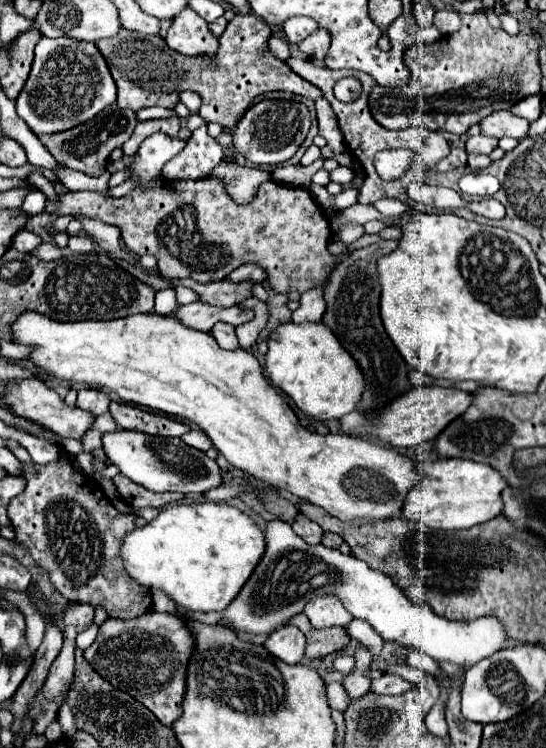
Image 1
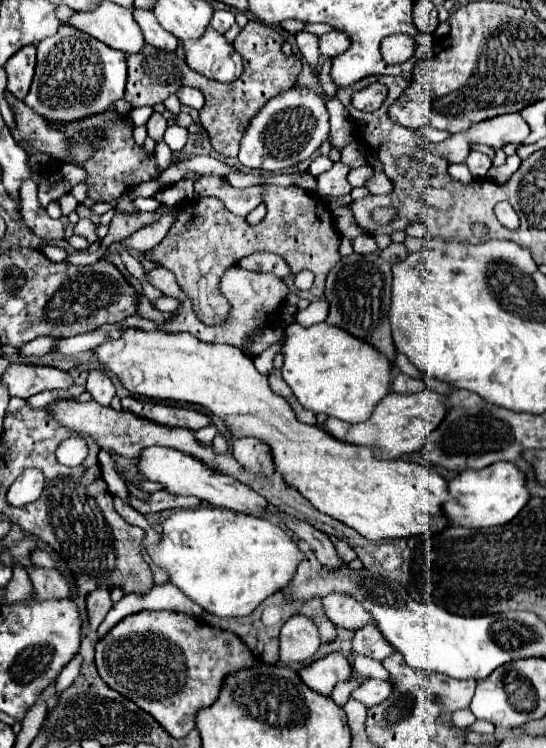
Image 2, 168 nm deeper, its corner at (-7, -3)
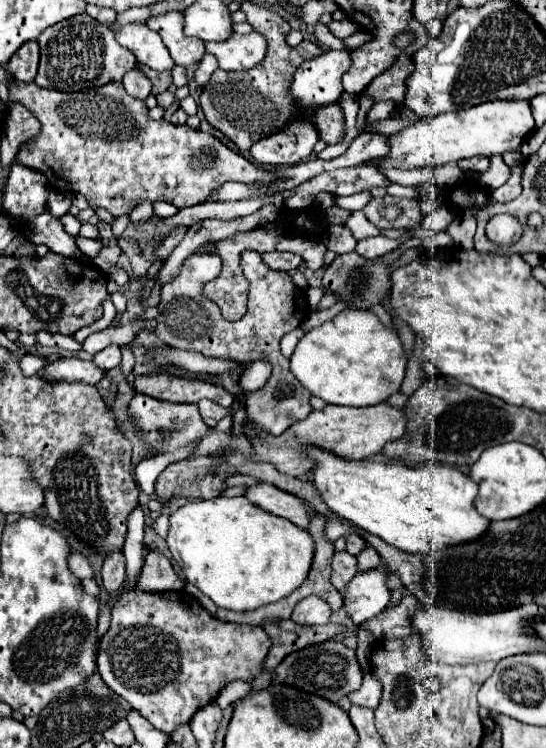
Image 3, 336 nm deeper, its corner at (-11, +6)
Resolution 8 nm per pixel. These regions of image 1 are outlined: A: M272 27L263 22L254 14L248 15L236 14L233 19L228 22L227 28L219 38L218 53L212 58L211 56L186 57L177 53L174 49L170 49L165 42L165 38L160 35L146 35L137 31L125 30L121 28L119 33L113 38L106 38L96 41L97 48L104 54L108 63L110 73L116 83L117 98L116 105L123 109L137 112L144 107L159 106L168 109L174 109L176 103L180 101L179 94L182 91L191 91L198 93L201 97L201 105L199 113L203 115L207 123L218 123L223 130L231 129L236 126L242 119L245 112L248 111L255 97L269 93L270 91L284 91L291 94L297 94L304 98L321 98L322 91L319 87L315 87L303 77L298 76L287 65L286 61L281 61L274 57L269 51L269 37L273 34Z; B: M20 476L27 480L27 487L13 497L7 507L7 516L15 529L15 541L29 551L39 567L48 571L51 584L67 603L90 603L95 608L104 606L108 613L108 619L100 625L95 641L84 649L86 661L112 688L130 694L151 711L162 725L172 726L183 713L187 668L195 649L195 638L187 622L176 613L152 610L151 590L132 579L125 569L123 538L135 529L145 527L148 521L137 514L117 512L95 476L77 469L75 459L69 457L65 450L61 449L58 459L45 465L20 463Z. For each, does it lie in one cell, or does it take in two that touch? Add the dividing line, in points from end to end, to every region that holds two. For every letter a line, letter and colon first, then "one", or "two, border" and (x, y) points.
A: one
B: two, border (151, 610), (147, 610), (134, 618), (108, 618)

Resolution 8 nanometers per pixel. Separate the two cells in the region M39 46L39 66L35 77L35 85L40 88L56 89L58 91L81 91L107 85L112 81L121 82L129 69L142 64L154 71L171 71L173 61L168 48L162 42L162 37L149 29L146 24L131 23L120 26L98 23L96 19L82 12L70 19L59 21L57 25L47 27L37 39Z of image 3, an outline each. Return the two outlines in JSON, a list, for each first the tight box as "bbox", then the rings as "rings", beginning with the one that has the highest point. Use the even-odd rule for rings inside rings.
[{"bbox":[35,12,136,91],"rings":[[[85,12],[47,27],[37,42],[39,66],[35,85],[40,88],[58,91],[92,89],[112,81],[121,82],[129,69],[136,66],[135,55],[118,43],[114,31]]]},{"bbox":[107,22,175,72],"rings":[[[114,22],[107,24],[107,27],[114,31],[118,43],[135,55],[136,65],[142,64],[160,72],[174,69],[175,61],[162,42],[162,37],[146,24],[131,23],[121,28]]]}]

